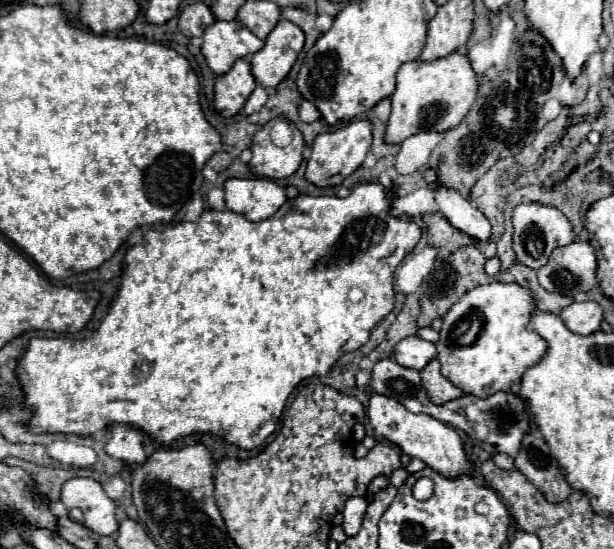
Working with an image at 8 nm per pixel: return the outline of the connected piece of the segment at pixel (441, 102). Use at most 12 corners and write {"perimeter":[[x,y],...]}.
{"perimeter":[[459,52],[397,72],[385,142],[455,128],[479,76]]}

